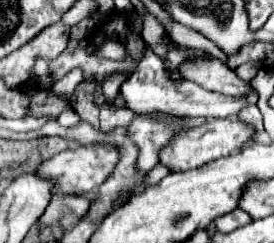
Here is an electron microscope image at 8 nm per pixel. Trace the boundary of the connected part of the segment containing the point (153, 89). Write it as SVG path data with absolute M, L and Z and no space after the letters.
M147 45L147 53L143 55L143 61L137 65L131 79L125 79L119 87L119 95L125 101L125 107L133 113L169 113L175 117L235 117L239 109L247 103L257 103L257 93L251 91L247 97L229 97L221 93L205 91L203 87L195 85L193 81L183 81L183 85L171 85L167 77L163 77L163 61L153 53L153 49Z

